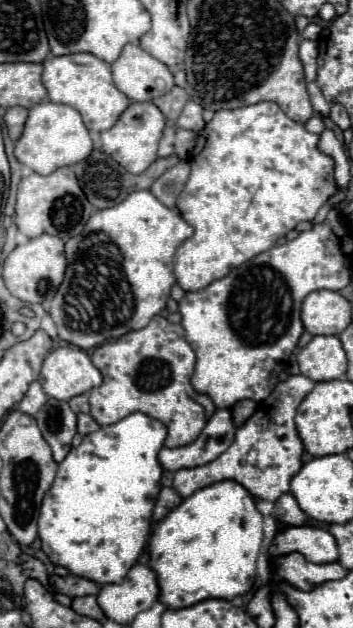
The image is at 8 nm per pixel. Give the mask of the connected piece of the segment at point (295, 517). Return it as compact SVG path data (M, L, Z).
M286 493L282 495L278 501L276 501L276 509L272 513L274 521L278 523L278 527L284 527L284 525L306 525L306 523L312 523L308 519L308 515L298 507L296 499Z

